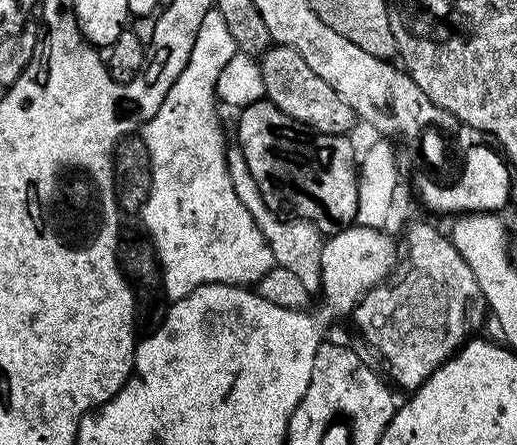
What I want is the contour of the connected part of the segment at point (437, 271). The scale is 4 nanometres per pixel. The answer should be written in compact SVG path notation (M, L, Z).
M415 221L407 229L407 241L411 244L411 262L407 270L399 278L396 276L382 285L374 285L355 306L353 318L364 339L373 348L383 352L383 361L394 379L406 391L414 391L425 383L429 375L433 375L433 371L437 371L437 367L458 353L472 335L478 334L475 332L482 327L483 316L486 318L489 310L469 263L461 259L457 247L446 232L438 233L433 226Z

